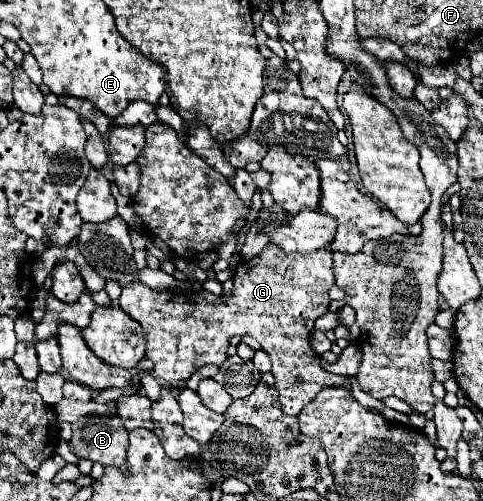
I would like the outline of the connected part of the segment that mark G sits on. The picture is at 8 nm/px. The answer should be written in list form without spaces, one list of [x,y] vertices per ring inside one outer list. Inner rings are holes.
[[[268,244],[258,256],[236,266],[230,298],[218,298],[210,292],[158,292],[142,282],[132,282],[122,290],[118,304],[144,328],[148,344],[146,358],[154,362],[154,374],[170,384],[188,380],[204,364],[220,366],[226,360],[228,340],[232,336],[250,334],[272,360],[282,412],[298,416],[324,388],[342,386],[352,392],[348,384],[350,376],[324,370],[320,364],[322,358],[312,350],[308,338],[314,320],[328,312],[328,290],[334,282],[334,260],[330,250],[320,248],[310,254],[286,254],[274,244]]]

